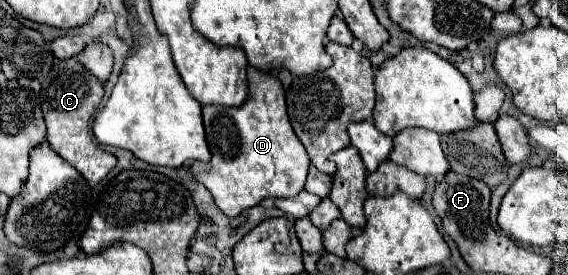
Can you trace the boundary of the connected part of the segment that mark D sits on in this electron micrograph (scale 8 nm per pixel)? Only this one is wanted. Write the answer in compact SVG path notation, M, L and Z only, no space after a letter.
M248 67L248 99L240 107L204 105L204 129L212 151L208 163L192 163L192 175L208 187L216 205L230 217L258 205L266 197L294 197L304 189L310 159L292 131L282 83Z

